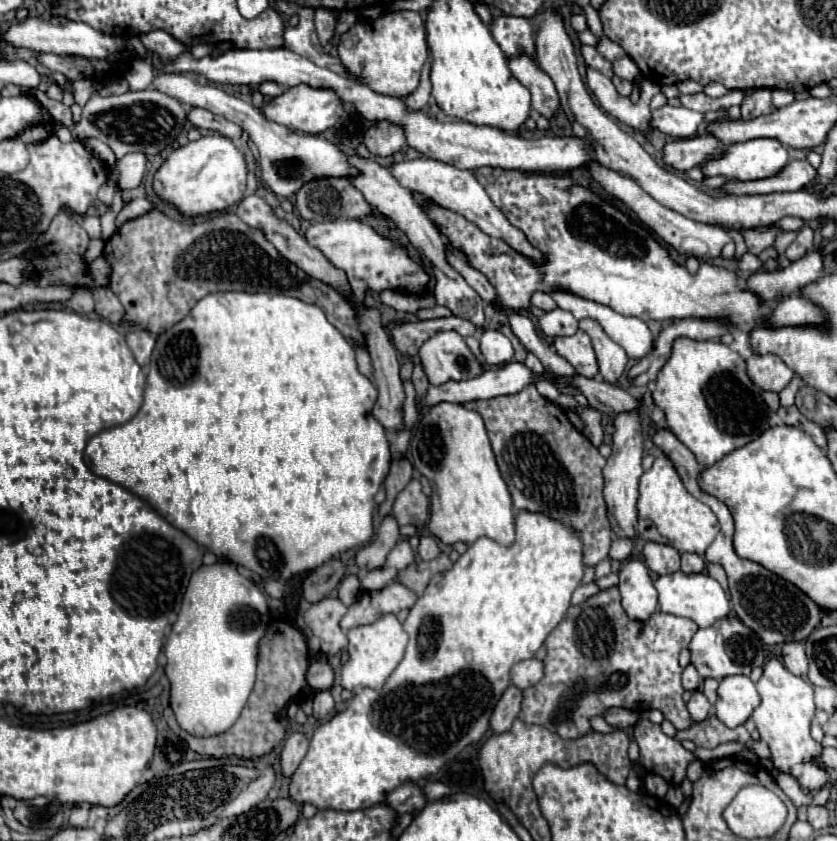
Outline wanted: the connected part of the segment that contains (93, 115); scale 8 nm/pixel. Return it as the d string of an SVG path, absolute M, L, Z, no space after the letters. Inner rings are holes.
M146 88L140 92L128 90L120 96L100 96L98 92L94 92L84 106L80 122L74 126L72 136L74 140L84 140L88 136L98 138L114 150L116 158L122 158L130 152L144 152L146 156L156 156L176 142L184 126L184 106L154 88Z

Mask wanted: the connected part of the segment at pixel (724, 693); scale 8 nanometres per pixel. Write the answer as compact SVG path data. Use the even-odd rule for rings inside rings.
M730 676L722 678L718 686L718 700L714 704L714 714L728 726L736 728L744 724L752 710L760 704L756 686L748 676Z

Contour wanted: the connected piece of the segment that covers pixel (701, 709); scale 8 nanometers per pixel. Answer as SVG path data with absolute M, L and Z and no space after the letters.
M700 690L696 694L692 694L692 698L688 702L688 712L694 722L700 722L710 714L710 702L706 700L706 696Z

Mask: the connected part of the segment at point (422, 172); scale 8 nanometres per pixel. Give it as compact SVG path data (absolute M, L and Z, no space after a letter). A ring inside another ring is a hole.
M418 158L418 160L402 160L402 162L392 164L392 174L404 188L418 190L418 192L426 194L430 200L434 200L438 206L462 214L466 220L476 224L482 232L486 232L492 238L502 238L508 246L512 246L522 256L530 258L532 262L542 264L546 260L544 254L538 248L532 248L532 244L526 240L522 230L512 226L508 222L508 218L494 206L494 202L490 200L490 196L486 194L482 184L476 180L472 170L460 170L460 168L452 166L452 164L438 162L438 160L432 160L432 158L426 158L426 160Z

